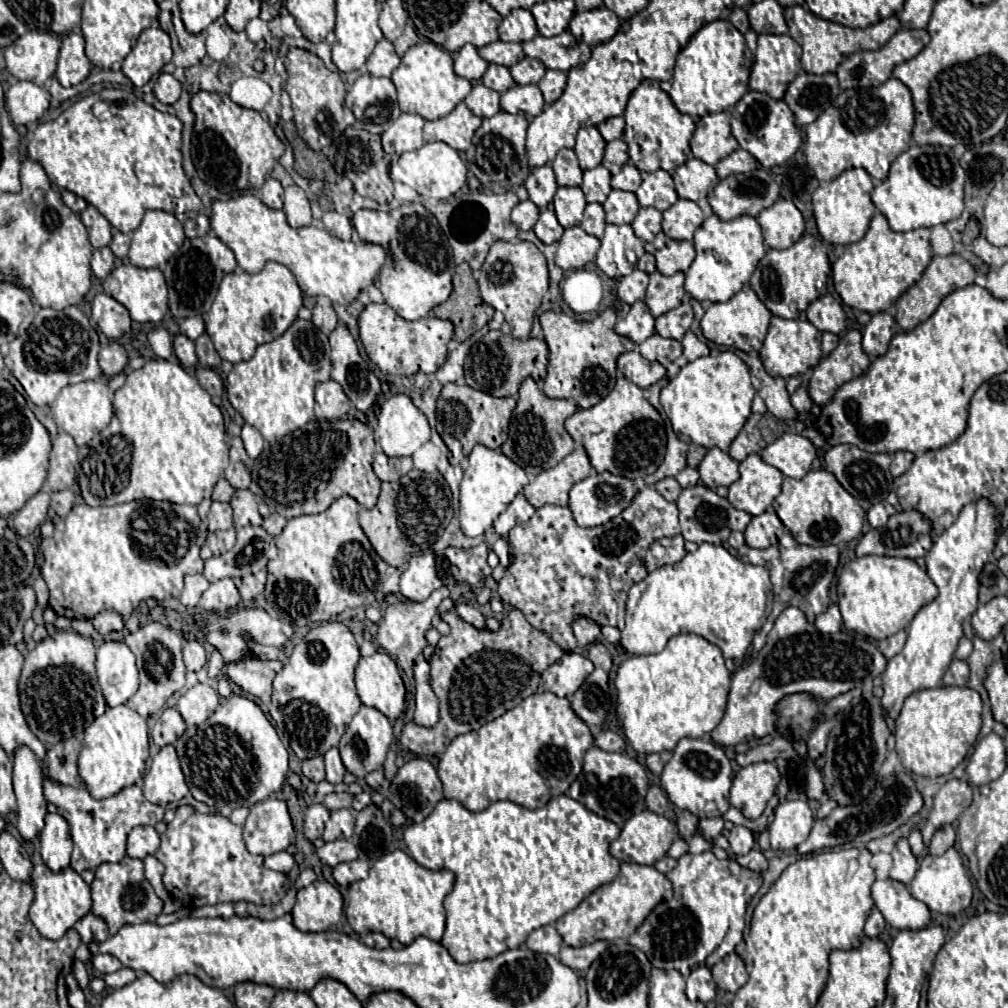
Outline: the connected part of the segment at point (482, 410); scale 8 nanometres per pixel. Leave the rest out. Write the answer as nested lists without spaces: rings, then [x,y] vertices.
[[[454,383],[444,385],[436,403],[436,417],[438,417],[436,429],[450,451],[448,461],[452,465],[460,465],[460,461],[466,459],[474,449],[474,445],[478,443],[482,443],[488,449],[500,449],[500,445],[508,437],[508,423],[510,423],[514,405],[516,401],[512,397],[498,399],[488,393],[476,391],[468,385],[462,385],[462,387]]]

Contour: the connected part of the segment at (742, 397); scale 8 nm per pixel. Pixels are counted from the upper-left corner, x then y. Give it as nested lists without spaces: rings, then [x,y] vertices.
[[[713,349],[709,355],[698,357],[680,369],[680,373],[662,389],[660,403],[680,441],[728,451],[730,443],[750,417],[754,393],[756,389],[752,387],[746,363],[731,350]]]

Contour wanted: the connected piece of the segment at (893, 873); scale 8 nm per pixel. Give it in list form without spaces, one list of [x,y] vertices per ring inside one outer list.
[[[900,837],[896,841],[896,849],[892,851],[892,857],[894,857],[894,865],[892,865],[890,873],[888,873],[888,877],[908,885],[912,881],[916,869],[918,869],[918,861],[916,861],[906,837]]]

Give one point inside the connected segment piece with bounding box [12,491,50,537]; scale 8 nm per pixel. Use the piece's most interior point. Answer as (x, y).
(34, 512)

